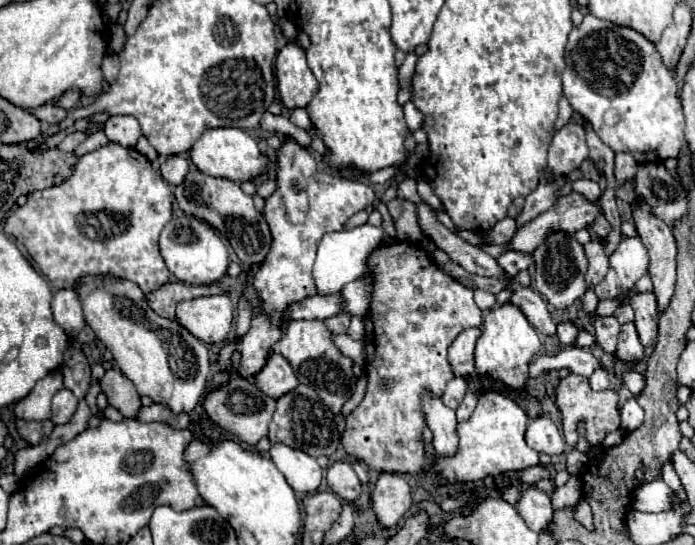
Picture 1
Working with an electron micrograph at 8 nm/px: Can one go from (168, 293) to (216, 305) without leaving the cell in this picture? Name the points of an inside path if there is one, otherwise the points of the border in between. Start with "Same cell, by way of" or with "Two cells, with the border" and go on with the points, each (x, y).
Two cells, with the border (175, 320), (176, 307), (177, 304), (179, 304), (179, 302), (184, 302), (185, 300), (193, 300), (193, 298), (224, 294), (227, 292)

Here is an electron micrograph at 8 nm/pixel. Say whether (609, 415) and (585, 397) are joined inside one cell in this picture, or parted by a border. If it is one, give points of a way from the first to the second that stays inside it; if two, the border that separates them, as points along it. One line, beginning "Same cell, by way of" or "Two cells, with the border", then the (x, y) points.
Same cell, by way of (598, 403)

